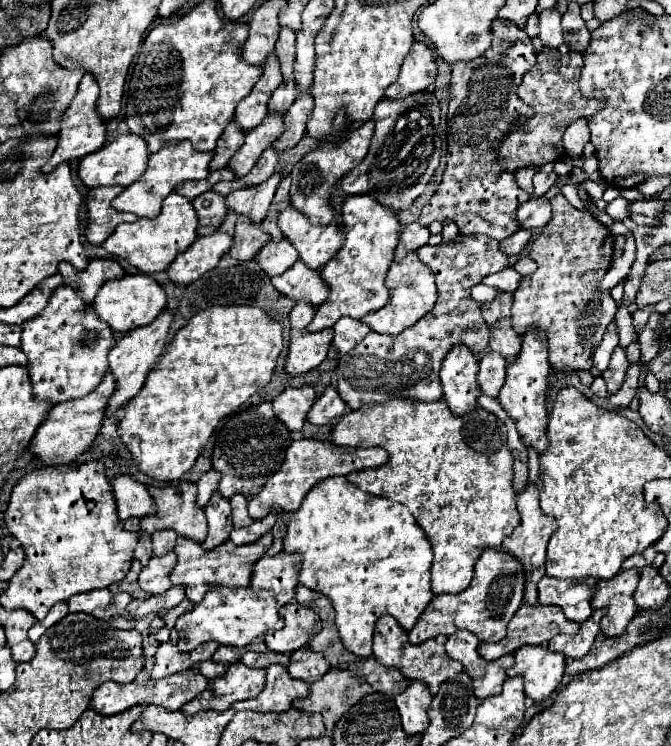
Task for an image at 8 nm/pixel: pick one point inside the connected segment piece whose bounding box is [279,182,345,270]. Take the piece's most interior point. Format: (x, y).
(317, 244)

